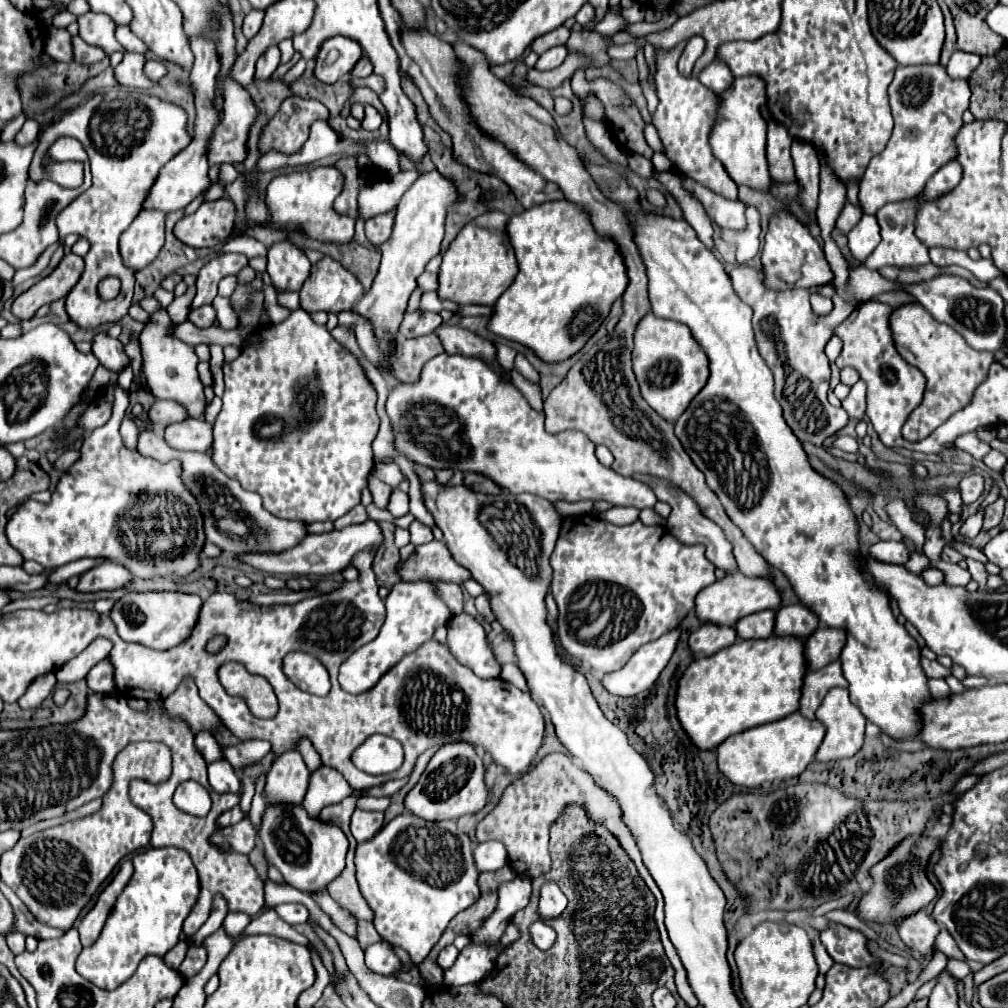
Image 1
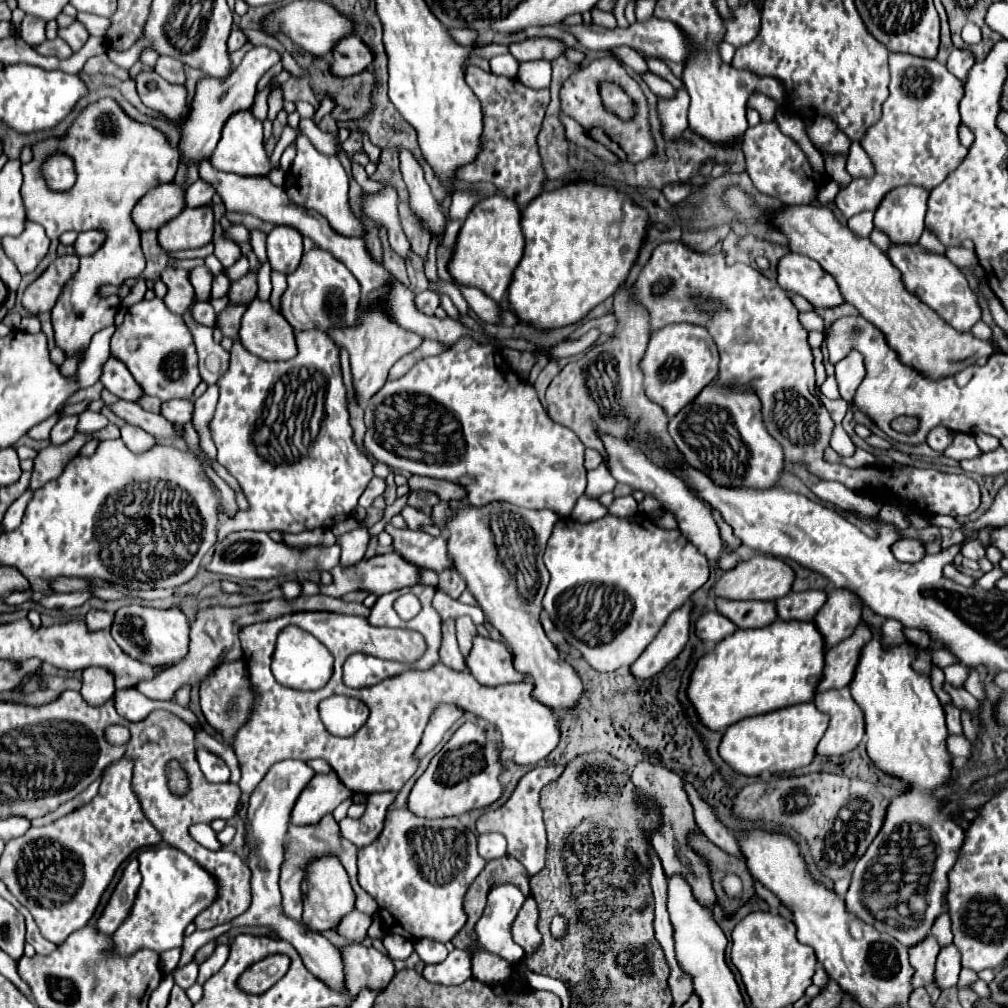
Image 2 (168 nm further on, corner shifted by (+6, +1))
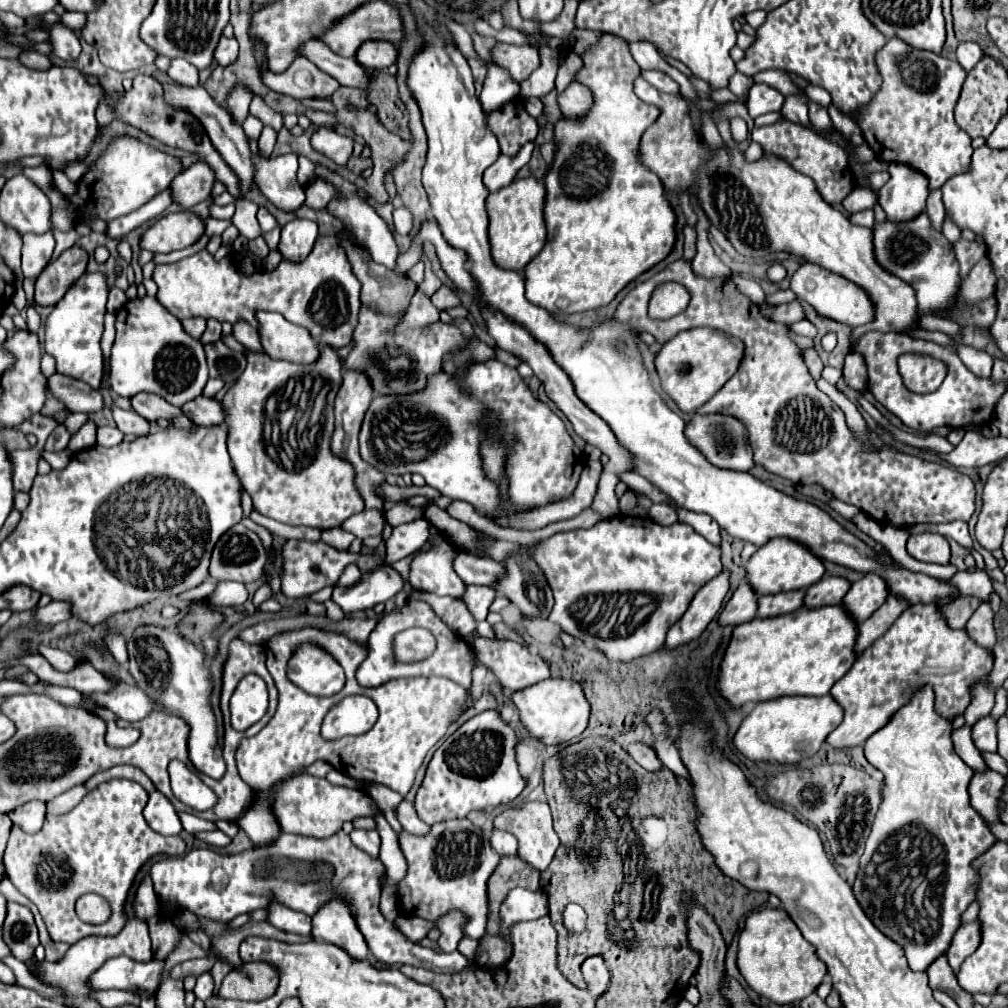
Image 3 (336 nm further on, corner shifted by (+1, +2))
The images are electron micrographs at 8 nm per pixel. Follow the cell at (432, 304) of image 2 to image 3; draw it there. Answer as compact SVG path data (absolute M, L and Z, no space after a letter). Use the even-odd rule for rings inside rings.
M441 287L433 297L431 297L431 301L433 301L433 305L437 307L437 309L451 309L451 307L459 307L461 305L461 299L459 299L459 295L457 295L457 291L453 291L453 289L449 289L449 287Z

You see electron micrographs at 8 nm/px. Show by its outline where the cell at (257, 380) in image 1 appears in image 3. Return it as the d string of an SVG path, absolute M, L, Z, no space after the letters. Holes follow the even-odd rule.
M323 347L323 359L315 361L315 365L295 365L289 361L273 361L264 352L247 351L247 367L243 375L237 379L237 383L227 391L221 403L227 413L225 423L229 425L229 439L227 439L229 455L235 471L241 477L243 489L251 495L251 501L257 513L287 525L307 525L307 527L325 531L325 529L339 527L347 517L363 511L363 503L353 489L351 465L335 457L329 449L329 439L331 439L333 421L335 421L333 399L341 387L341 371L343 371L341 359L331 347ZM305 381L307 385L311 385L311 389L303 389ZM281 387L295 387L293 397L287 401L289 411L295 413L289 427L289 439L297 441L297 449L293 457L289 457L289 449L285 449L285 443L277 443L277 445L267 441L263 443L263 421L267 417L265 413L267 397L277 393ZM311 405L319 405L317 419L321 421L317 421L315 425L311 423L311 415L315 415L311 413ZM311 427L317 427L317 453L309 457L309 449L313 445ZM269 447L273 449L273 455L265 451ZM301 461L305 465L301 465Z

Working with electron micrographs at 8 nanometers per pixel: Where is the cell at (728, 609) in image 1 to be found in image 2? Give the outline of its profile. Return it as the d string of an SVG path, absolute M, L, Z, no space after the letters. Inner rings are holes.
M754 556L746 562L738 562L732 570L720 574L712 586L712 594L726 600L764 600L774 602L790 592L794 582L794 570L778 558L770 556Z

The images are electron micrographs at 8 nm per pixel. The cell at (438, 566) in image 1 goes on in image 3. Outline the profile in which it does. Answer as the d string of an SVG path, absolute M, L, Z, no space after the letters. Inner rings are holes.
M379 567L373 573L365 573L353 587L335 587L331 601L337 603L345 615L355 611L373 609L377 603L385 603L397 591L401 591L403 579L393 567Z

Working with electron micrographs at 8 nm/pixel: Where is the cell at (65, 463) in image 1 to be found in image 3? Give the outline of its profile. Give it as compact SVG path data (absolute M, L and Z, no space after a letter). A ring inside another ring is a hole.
M99 427L97 429L97 443L103 447L113 447L123 441L123 433L115 427Z

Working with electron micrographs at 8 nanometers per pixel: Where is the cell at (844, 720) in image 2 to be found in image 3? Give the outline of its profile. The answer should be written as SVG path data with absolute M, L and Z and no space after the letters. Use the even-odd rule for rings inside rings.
M935 603L911 605L885 635L857 657L851 673L831 689L845 717L827 737L827 743L837 749L865 745L875 731L885 727L889 719L913 699L915 689L925 685L931 685L935 691L937 713L953 721L969 707L973 685L989 675L991 669L993 653L977 645L967 635L967 629L951 629Z

